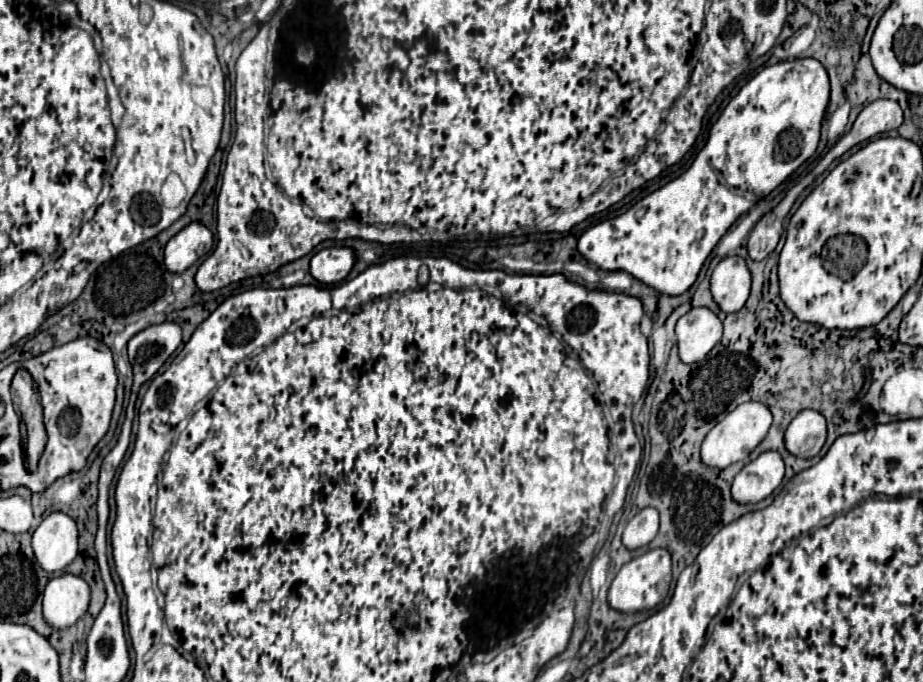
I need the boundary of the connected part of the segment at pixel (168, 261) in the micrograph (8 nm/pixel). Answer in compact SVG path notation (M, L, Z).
M191 222L175 234L165 246L165 268L169 272L185 272L191 264L203 258L213 246L213 234L199 222Z

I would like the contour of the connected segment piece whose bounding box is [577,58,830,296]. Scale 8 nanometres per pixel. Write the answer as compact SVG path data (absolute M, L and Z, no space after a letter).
M795 58L765 66L753 76L739 94L727 104L719 120L711 128L709 142L697 154L691 168L677 180L639 200L625 214L605 220L581 234L577 242L579 254L595 266L615 272L623 270L643 284L667 296L679 296L691 288L697 274L717 246L719 238L731 224L745 214L755 202L775 190L791 172L795 172L819 146L821 122L830 99L830 81L823 64L815 58Z

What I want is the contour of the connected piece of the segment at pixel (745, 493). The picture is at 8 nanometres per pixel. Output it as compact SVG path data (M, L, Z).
M763 452L735 476L731 496L737 504L761 502L781 484L783 474L785 464L781 464L781 456L777 452Z

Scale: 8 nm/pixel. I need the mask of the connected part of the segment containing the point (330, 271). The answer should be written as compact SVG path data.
M325 248L311 258L311 276L321 284L337 284L347 278L355 264L355 254L349 248Z

